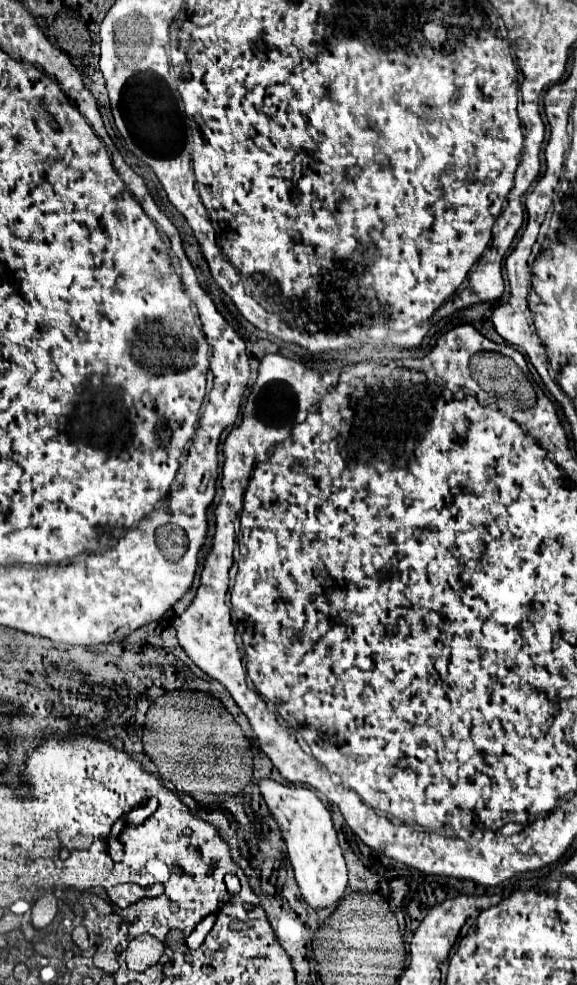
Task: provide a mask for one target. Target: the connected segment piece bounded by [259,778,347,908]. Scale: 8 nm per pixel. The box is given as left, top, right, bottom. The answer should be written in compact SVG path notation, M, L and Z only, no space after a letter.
M261 778L259 790L287 842L289 860L291 860L297 884L301 888L303 900L313 908L333 906L345 894L347 868L345 868L345 860L337 842L337 832L333 828L329 810L311 788L303 788L295 784L285 786L275 782L273 778Z

